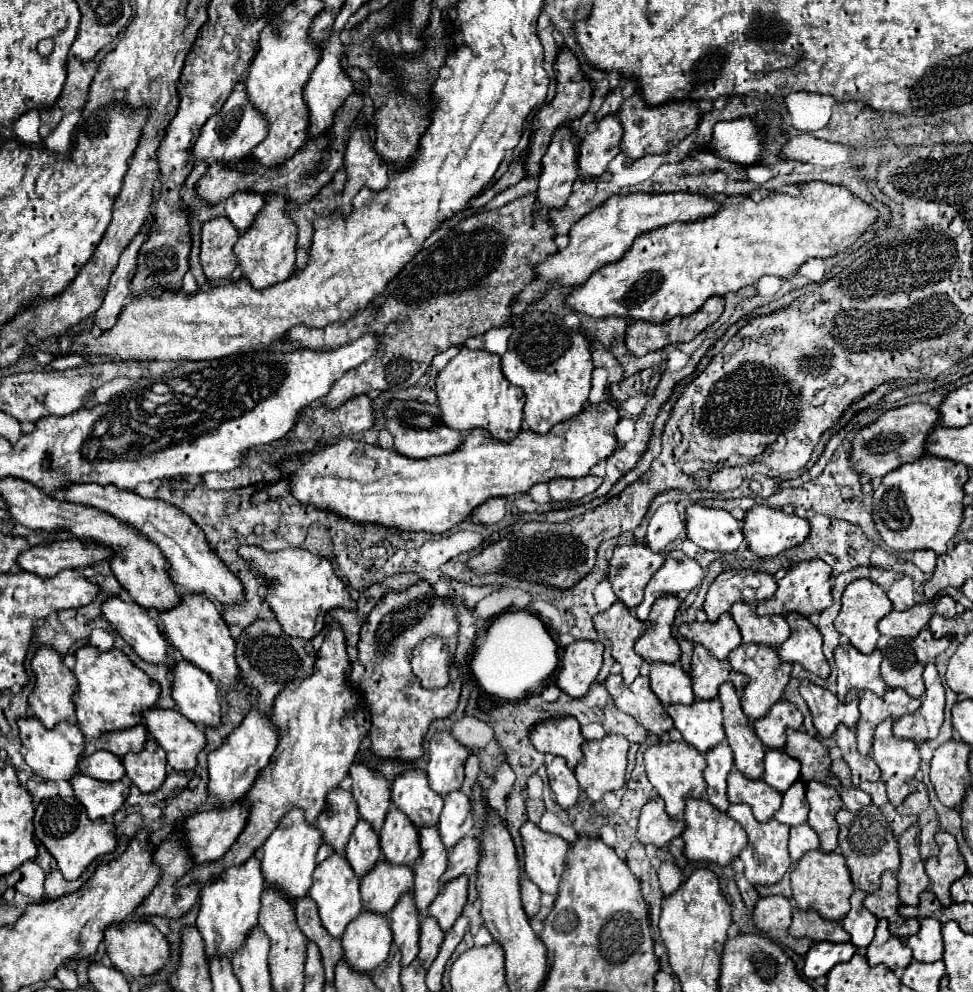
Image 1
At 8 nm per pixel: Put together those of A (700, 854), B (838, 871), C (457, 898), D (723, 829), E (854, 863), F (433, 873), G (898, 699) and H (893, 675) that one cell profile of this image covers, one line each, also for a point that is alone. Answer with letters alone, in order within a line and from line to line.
A D
B
C
E
F
G
H

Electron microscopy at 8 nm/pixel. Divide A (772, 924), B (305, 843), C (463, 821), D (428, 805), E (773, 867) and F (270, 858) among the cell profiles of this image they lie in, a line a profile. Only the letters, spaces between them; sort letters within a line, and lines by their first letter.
A
B F
C
D
E

